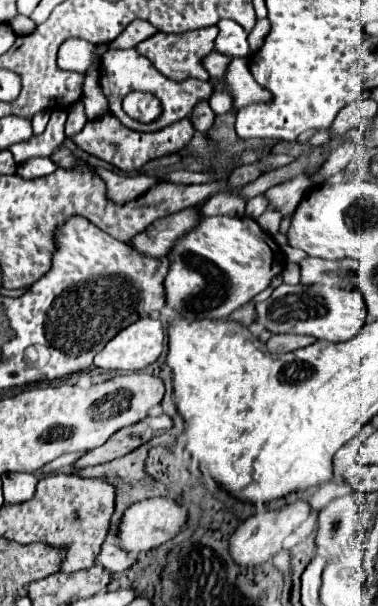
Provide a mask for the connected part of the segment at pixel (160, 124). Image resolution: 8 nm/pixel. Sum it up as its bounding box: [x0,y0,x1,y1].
[100,48,214,132]

